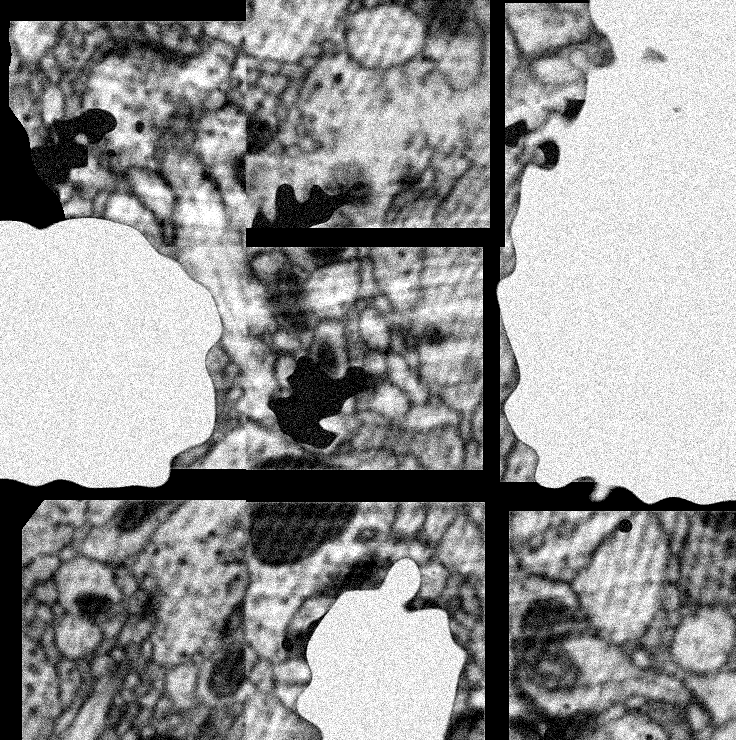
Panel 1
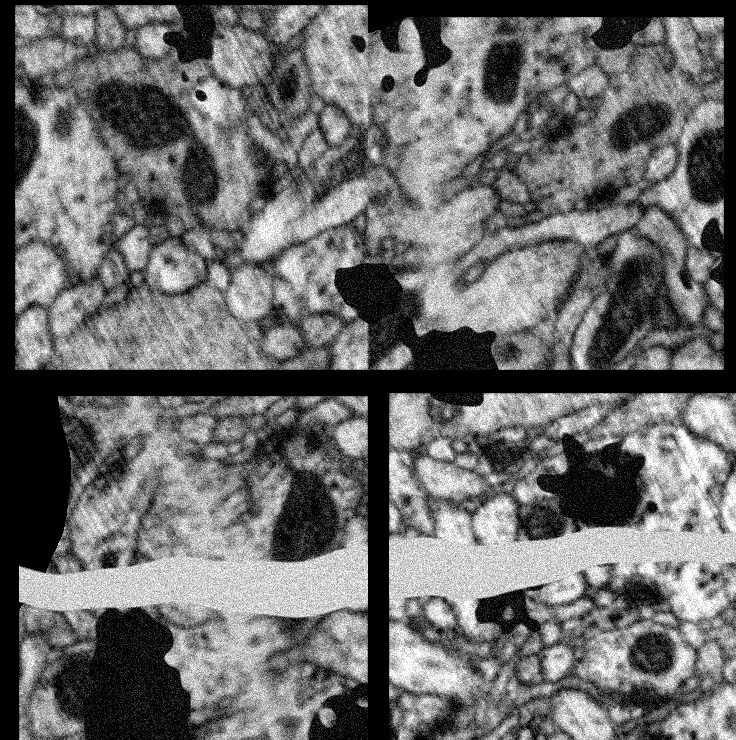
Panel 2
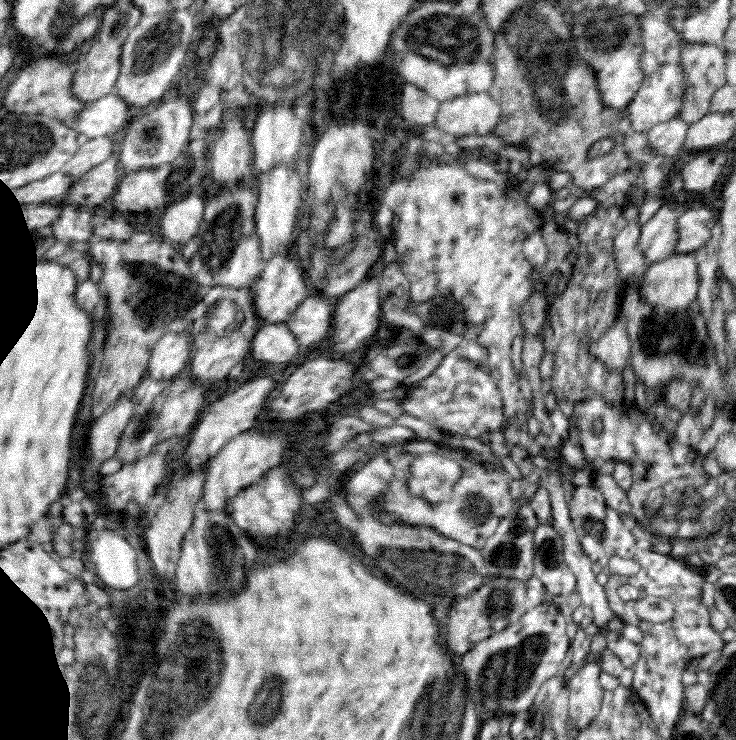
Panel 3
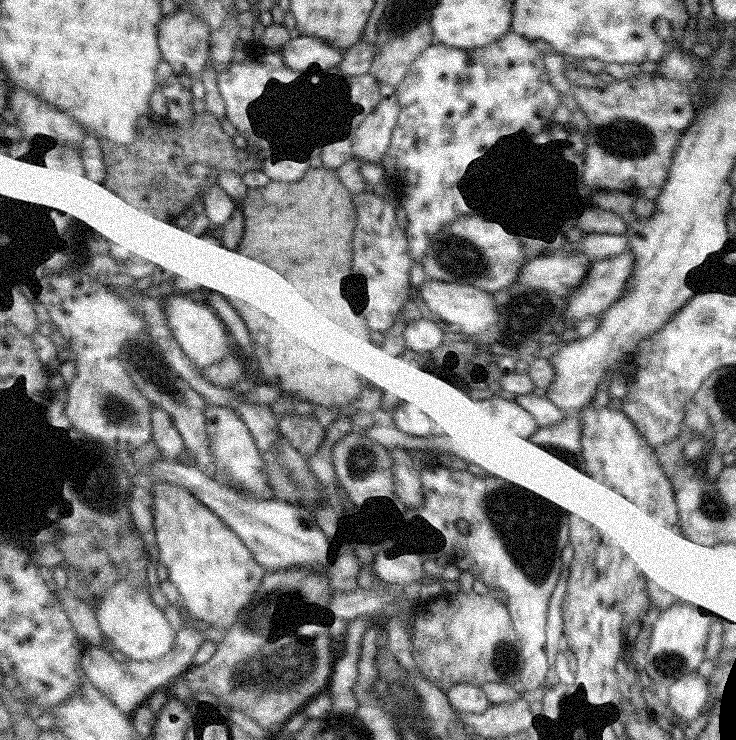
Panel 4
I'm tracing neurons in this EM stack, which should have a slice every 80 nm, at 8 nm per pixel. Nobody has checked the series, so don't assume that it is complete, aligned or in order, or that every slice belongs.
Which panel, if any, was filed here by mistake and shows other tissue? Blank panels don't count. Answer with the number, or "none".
3

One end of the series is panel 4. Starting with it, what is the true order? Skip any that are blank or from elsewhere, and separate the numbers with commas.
4, 1, 2

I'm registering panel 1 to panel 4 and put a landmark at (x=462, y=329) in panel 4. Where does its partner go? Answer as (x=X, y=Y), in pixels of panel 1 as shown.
(x=337, y=315)

